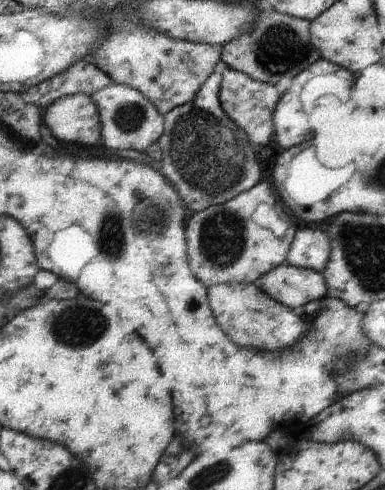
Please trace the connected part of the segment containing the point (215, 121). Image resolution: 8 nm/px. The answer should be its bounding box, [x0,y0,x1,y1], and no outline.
[157,62,263,212]

